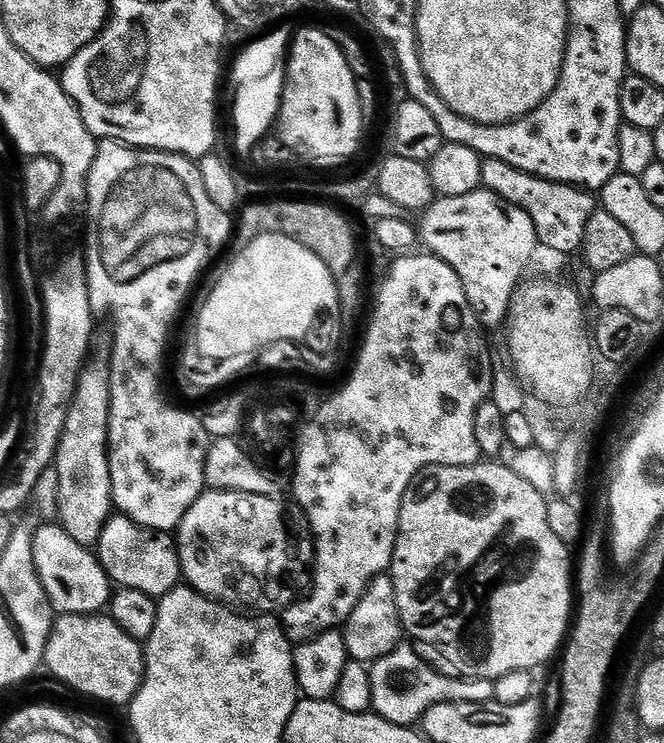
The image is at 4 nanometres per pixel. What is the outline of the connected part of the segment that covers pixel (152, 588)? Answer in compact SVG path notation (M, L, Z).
M109 516L100 535L98 555L100 565L106 570L113 585L142 590L142 594L159 598L173 592L182 580L175 539L163 532L151 532L148 528L138 526L129 516Z

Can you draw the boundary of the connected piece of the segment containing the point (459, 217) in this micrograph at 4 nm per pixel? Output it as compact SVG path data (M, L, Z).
M481 186L470 194L433 199L423 216L424 221L419 221L418 224L418 236L422 244L428 247L425 249L439 260L447 262L456 271L472 311L476 313L481 325L485 329L496 328L499 324L501 327L508 319L512 296L522 283L520 275L527 270L528 259L535 254L536 248L538 249L534 222L530 222L530 214Z

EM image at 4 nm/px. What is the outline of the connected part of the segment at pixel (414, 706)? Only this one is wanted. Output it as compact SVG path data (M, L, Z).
M407 646L395 648L370 665L371 711L395 724L415 725L431 704L453 695L452 684L447 680L449 677L444 676L439 676L414 649Z

